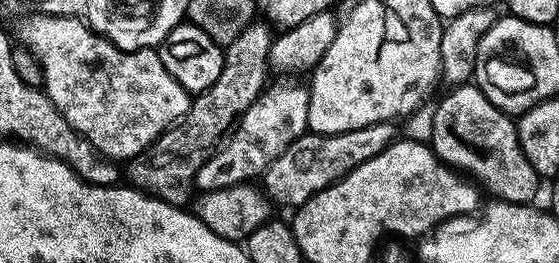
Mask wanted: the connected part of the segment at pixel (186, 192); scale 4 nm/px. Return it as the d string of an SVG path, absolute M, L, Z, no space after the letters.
M252 22L225 48L221 78L217 78L213 86L192 99L191 108L183 115L183 119L172 124L144 152L126 161L125 176L131 179L128 180L130 187L176 206L186 205L186 200L188 203L192 199L197 170L201 170L220 141L234 129L239 117L249 110L249 106L268 83L273 32L270 27L260 24Z

